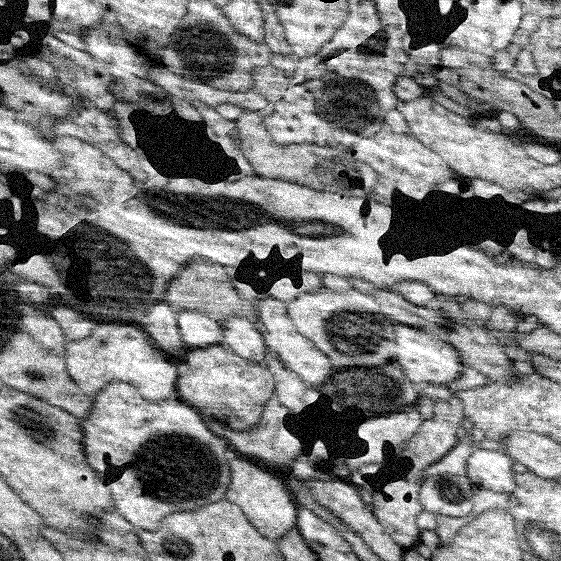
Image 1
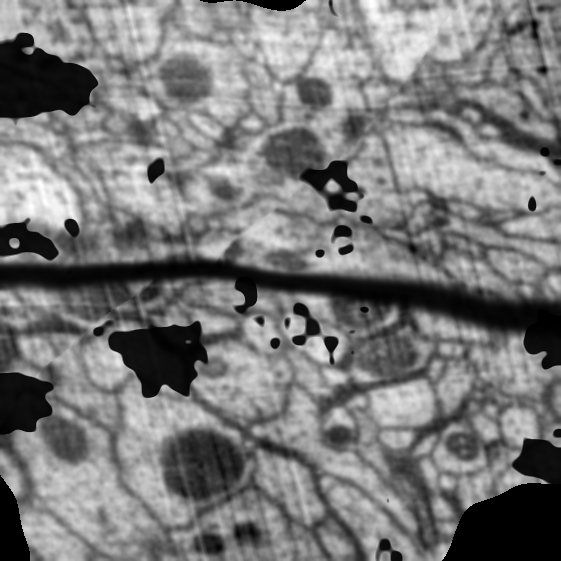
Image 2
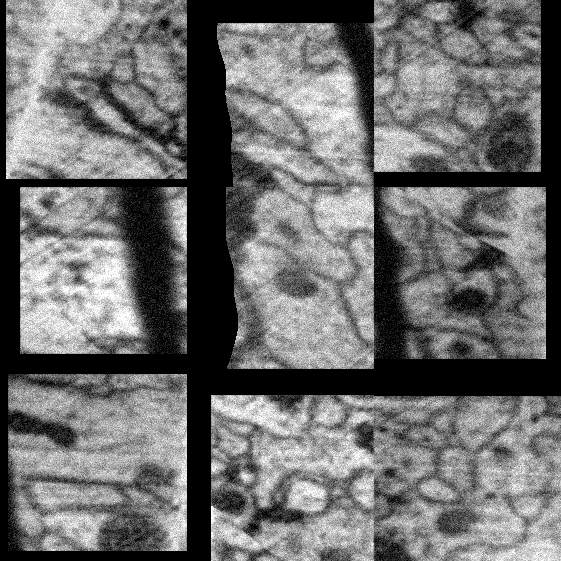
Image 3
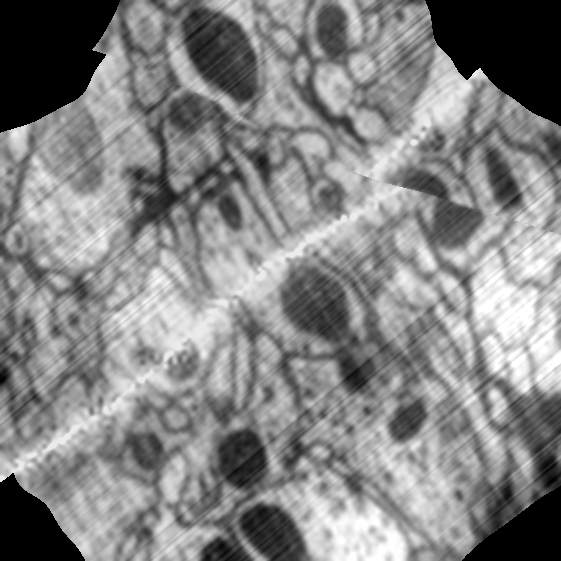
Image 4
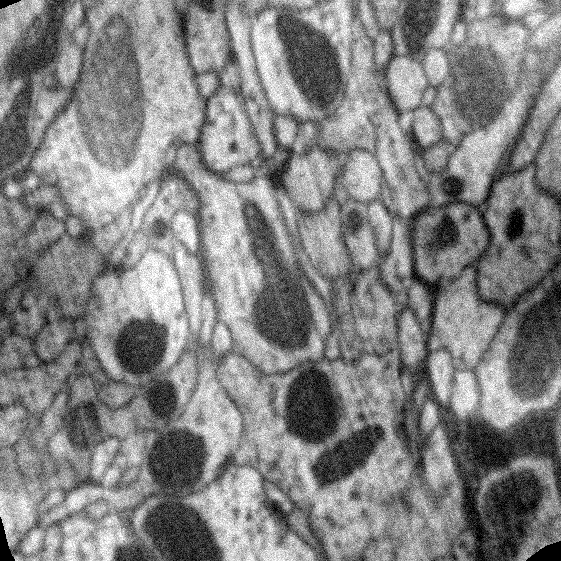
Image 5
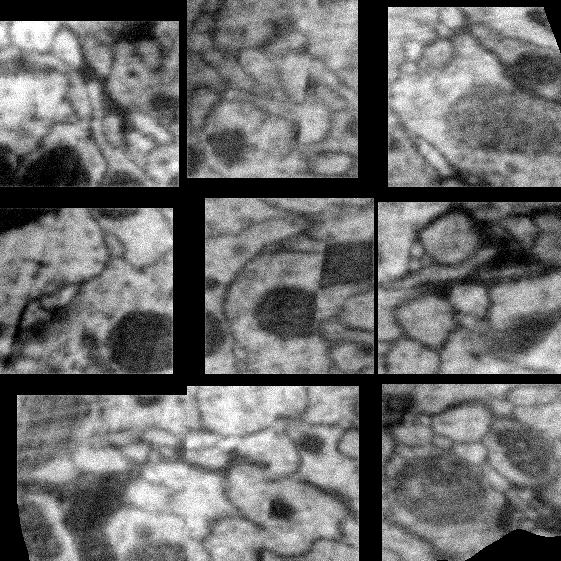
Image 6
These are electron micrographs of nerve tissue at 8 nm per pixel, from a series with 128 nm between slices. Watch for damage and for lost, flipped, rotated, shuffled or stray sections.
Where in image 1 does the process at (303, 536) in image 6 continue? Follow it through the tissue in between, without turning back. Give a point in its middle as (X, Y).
(158, 458)

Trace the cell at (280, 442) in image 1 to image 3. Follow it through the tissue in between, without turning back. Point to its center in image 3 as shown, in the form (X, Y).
(419, 300)

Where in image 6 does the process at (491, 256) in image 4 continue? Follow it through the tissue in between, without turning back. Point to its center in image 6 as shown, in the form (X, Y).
(188, 500)

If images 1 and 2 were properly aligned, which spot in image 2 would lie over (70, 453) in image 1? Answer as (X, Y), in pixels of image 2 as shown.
(85, 451)

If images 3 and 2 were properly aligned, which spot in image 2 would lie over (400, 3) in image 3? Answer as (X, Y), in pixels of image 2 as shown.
(454, 230)

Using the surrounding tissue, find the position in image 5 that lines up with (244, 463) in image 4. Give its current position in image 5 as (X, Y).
(176, 463)

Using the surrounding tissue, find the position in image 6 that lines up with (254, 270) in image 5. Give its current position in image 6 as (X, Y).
(335, 242)

